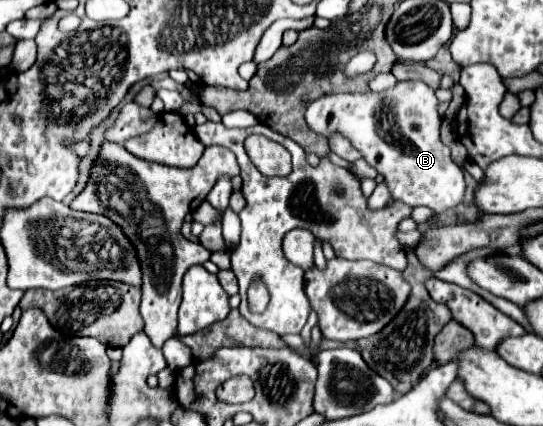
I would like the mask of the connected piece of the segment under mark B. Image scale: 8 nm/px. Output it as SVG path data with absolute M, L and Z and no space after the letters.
M398 81L396 87L384 93L324 95L308 105L306 123L324 137L332 131L346 135L362 157L384 175L394 199L412 207L424 205L436 213L454 209L464 199L464 173L440 141L438 99L424 81Z

